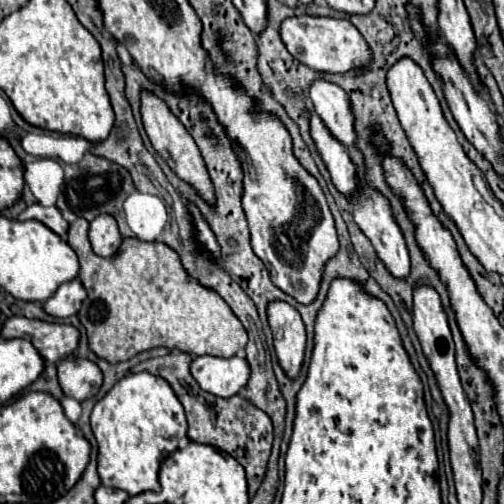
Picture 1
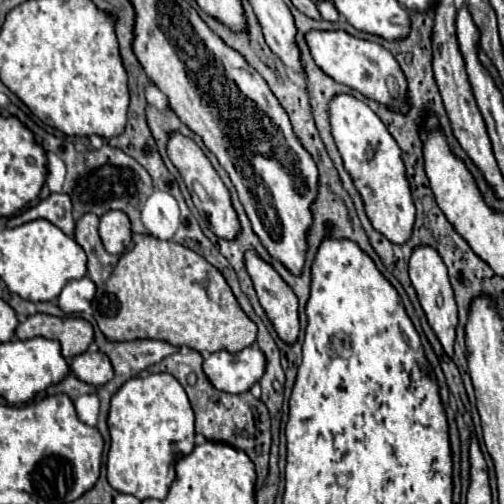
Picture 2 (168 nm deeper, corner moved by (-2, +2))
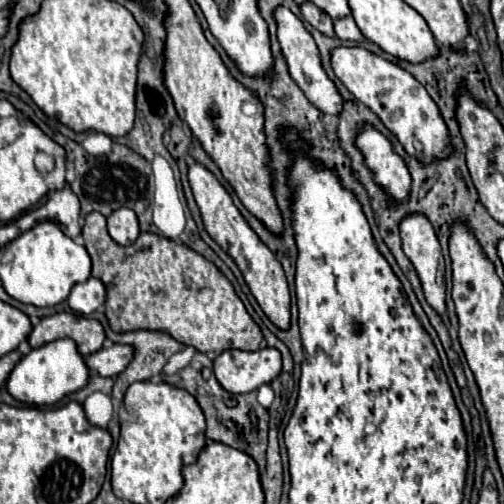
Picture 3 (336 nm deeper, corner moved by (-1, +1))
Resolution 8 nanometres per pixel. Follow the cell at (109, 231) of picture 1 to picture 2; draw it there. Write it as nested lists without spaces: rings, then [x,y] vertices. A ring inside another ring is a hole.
[[[108,211],[100,217],[100,237],[108,253],[124,253],[132,239],[130,219],[124,211]]]

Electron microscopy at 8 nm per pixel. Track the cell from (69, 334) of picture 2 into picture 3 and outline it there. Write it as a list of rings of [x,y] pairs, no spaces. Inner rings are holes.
[[[59,312],[53,316],[41,318],[39,324],[33,326],[27,342],[31,348],[37,348],[41,344],[59,340],[59,338],[71,338],[77,344],[79,354],[89,356],[103,346],[105,332],[101,324],[93,318],[85,318],[73,312]]]

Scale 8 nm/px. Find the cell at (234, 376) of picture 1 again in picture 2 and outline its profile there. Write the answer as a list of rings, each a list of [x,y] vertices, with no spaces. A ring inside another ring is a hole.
[[[258,345],[256,349],[246,347],[238,351],[238,355],[218,351],[204,361],[204,373],[220,391],[246,393],[266,373],[266,357],[258,349]]]

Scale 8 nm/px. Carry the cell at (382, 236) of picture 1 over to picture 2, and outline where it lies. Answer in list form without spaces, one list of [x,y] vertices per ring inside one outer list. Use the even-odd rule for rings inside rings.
[[[336,95],[330,101],[330,125],[332,135],[342,155],[346,171],[352,175],[366,213],[376,231],[380,231],[392,243],[408,241],[414,225],[414,201],[410,183],[406,179],[406,167],[402,163],[402,151],[394,137],[388,133],[378,115],[360,99],[352,95]]]

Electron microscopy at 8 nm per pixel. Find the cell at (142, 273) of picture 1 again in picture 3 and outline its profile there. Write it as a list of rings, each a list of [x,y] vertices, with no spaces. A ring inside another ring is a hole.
[[[91,212],[85,216],[85,226],[81,232],[85,240],[85,248],[93,262],[91,276],[99,278],[105,284],[105,316],[113,332],[129,332],[129,330],[161,330],[173,336],[177,342],[193,346],[203,354],[221,354],[225,350],[257,350],[263,334],[253,318],[247,314],[241,298],[235,294],[231,282],[217,270],[217,266],[205,260],[195,250],[175,244],[163,236],[141,232],[139,238],[131,246],[119,246],[111,240],[105,226],[105,216],[99,212]]]

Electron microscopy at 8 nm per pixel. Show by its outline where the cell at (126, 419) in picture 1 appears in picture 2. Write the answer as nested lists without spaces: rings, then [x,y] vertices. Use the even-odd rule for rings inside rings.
[[[154,373],[146,377],[128,379],[112,397],[108,427],[112,435],[108,461],[106,461],[108,483],[118,493],[134,495],[140,501],[150,497],[164,499],[168,495],[170,483],[176,479],[176,473],[174,473],[176,459],[190,455],[190,451],[194,449],[194,411],[182,385],[170,373]]]

